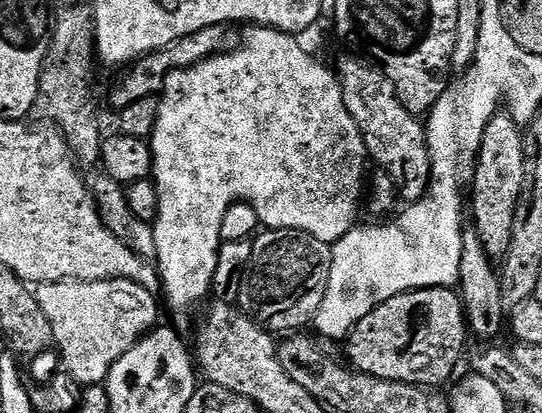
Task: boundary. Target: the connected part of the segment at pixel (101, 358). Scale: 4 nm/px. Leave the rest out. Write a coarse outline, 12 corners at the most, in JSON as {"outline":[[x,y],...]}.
{"outline":[[128,279],[40,283],[62,370],[106,384],[156,326]]}

